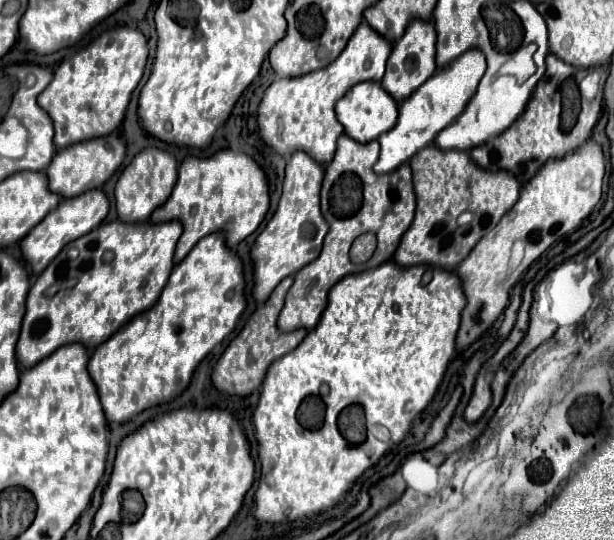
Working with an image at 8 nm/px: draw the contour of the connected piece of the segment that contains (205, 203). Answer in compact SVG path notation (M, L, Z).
M225 147L211 157L187 155L179 167L179 177L173 193L161 207L151 213L151 221L163 223L177 219L183 223L185 229L175 251L175 263L179 263L201 237L215 231L223 231L227 245L237 247L239 241L243 241L261 225L267 211L269 181L263 167L251 155Z

